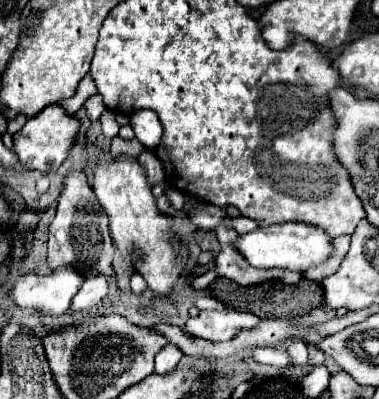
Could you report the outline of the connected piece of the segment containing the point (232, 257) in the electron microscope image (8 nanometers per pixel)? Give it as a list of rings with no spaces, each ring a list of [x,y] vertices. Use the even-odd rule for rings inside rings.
[[[219,225],[217,229],[217,239],[221,243],[221,253],[217,257],[215,263],[215,275],[227,277],[243,287],[251,287],[251,285],[259,285],[263,281],[277,281],[283,285],[295,285],[299,283],[299,279],[303,277],[301,271],[289,271],[289,269],[255,269],[251,267],[241,255],[239,251],[233,249],[231,239],[233,235],[237,235],[233,229]]]

